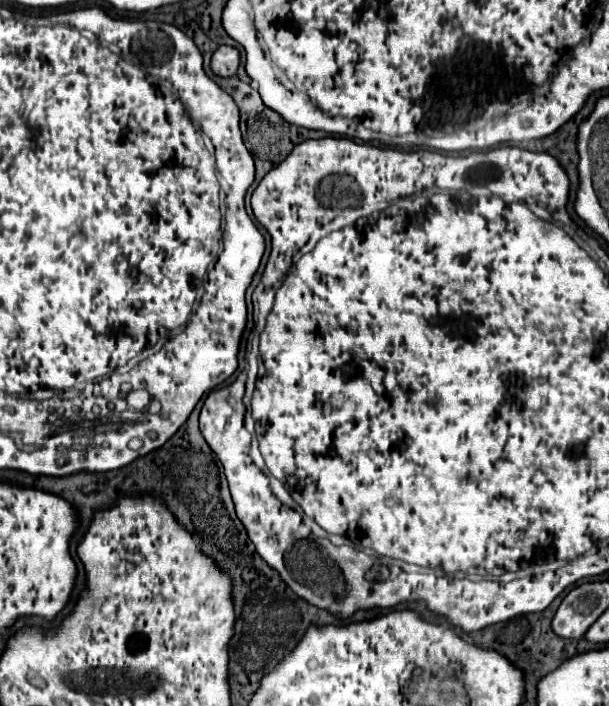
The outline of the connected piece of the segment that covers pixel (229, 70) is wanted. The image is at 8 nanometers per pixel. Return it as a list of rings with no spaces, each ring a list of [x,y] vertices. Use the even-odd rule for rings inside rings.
[[[220,45],[214,51],[212,61],[210,61],[212,73],[220,75],[220,77],[232,77],[232,75],[236,75],[238,65],[240,65],[240,53],[238,53],[238,49],[228,47],[228,45]]]

